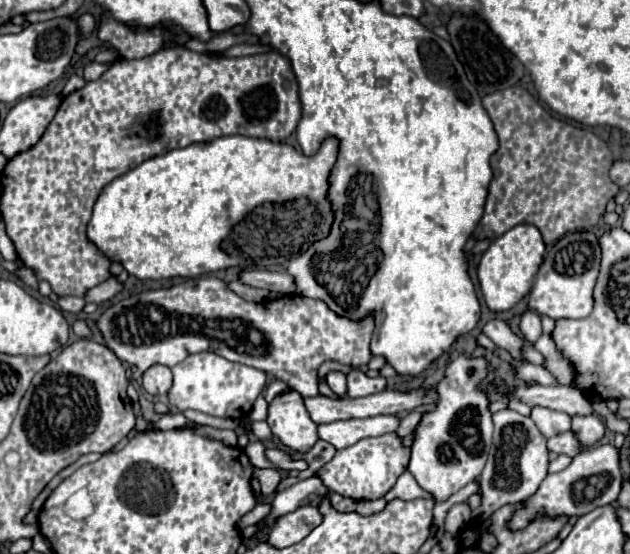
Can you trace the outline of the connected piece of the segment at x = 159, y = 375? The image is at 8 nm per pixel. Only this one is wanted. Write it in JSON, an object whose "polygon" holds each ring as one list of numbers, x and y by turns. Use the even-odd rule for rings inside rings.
{"polygon":[[160,364,150,368,150,372,144,372,144,376,142,376,142,386,152,396,168,394,170,388,172,388,172,372,170,372,170,368,162,368]]}

